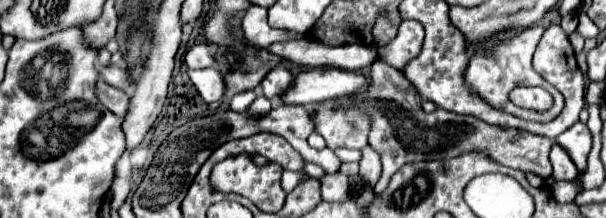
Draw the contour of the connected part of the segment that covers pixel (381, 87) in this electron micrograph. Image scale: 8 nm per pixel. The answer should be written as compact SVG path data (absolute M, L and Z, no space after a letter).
M380 56L374 60L370 68L372 68L370 88L358 96L352 96L350 100L338 100L338 104L332 104L332 108L366 108L366 112L370 112L372 124L368 144L380 154L384 166L384 172L378 184L374 186L376 196L380 196L388 188L392 174L406 162L454 158L472 150L482 150L494 162L504 164L508 168L534 172L542 178L548 178L552 174L548 152L554 140L518 128L500 128L476 116L454 114L444 108L436 108L434 116L430 116L422 112L422 98L418 96L418 90L410 84L410 80L400 70L392 68Z

